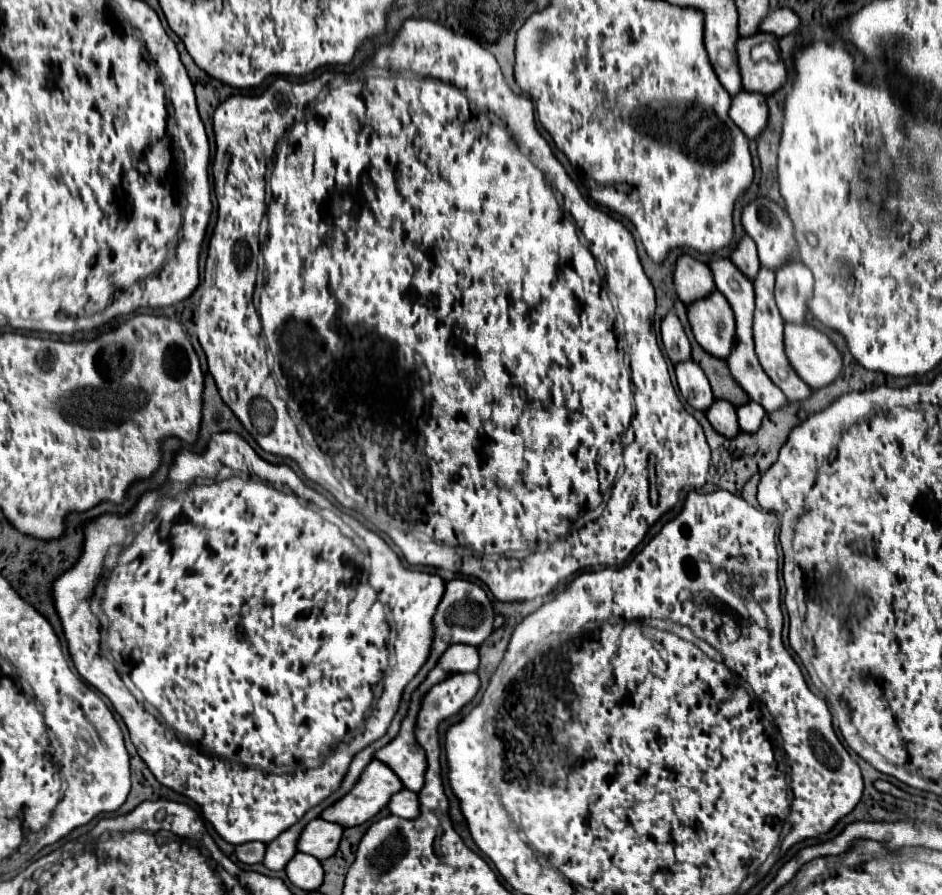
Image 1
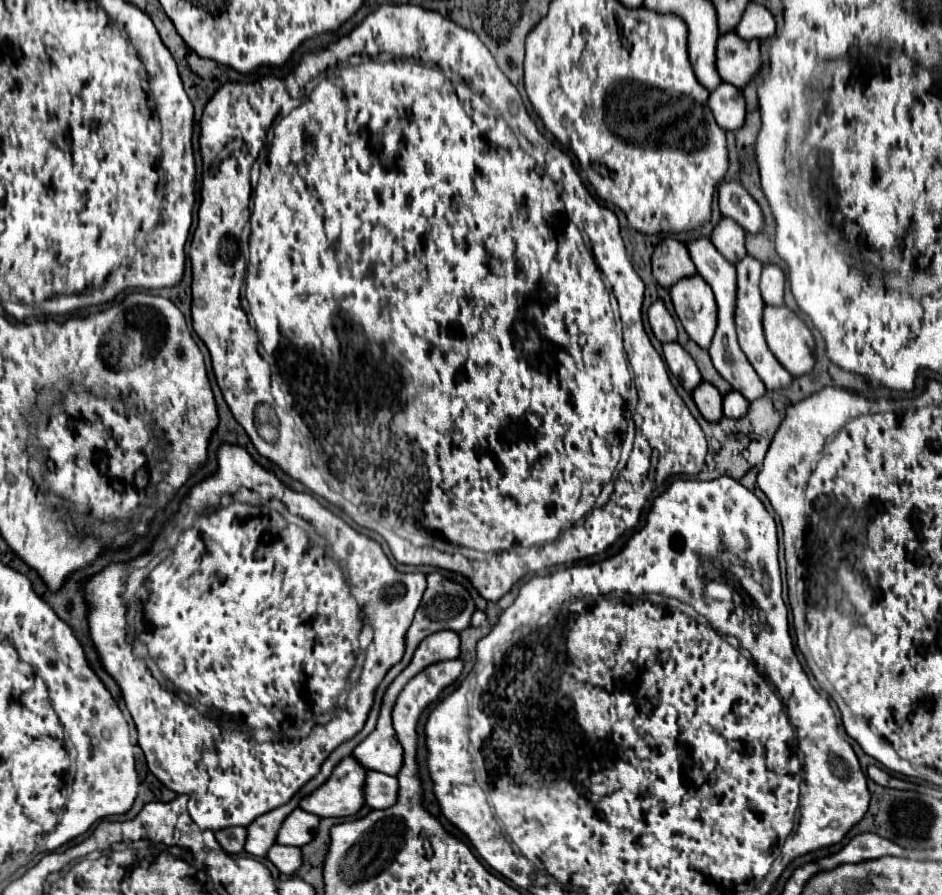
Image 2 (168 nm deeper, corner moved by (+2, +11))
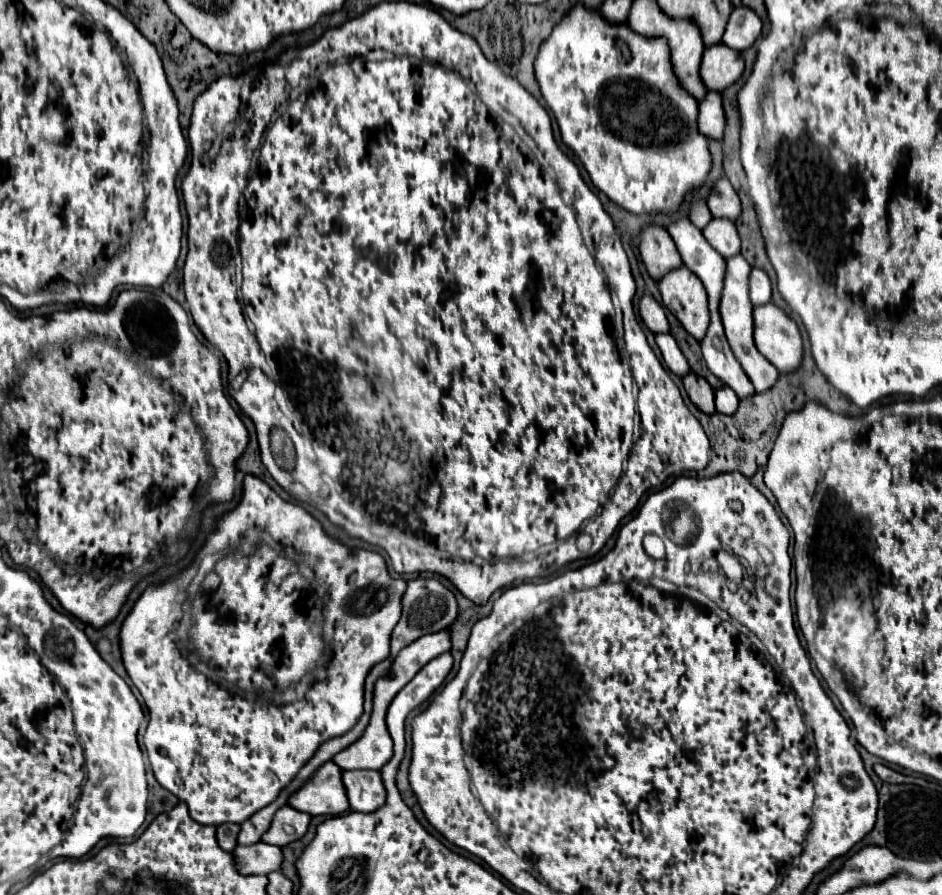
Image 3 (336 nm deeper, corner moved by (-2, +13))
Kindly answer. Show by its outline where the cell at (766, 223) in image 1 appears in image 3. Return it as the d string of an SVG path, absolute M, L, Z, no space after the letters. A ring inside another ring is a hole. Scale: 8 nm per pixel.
M723 176L713 184L713 190L707 196L707 206L713 218L729 218L735 220L741 214L741 202L731 182Z

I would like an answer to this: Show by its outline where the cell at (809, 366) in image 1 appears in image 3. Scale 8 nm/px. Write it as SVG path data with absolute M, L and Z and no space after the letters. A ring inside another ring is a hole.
M773 302L753 310L755 346L781 372L791 372L801 364L803 342L797 324Z

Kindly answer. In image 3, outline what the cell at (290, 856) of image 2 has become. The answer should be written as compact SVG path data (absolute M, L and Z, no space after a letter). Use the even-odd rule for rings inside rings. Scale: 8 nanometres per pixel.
M257 842L251 846L235 846L231 852L235 858L235 868L239 874L269 874L281 868L281 850L277 846Z

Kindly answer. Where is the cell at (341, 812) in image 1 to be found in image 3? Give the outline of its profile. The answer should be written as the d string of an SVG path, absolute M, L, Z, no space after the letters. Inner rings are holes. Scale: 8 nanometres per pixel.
M333 762L323 764L323 768L319 768L303 788L289 796L287 804L311 816L335 816L347 812L349 800L345 786L341 784L341 770Z

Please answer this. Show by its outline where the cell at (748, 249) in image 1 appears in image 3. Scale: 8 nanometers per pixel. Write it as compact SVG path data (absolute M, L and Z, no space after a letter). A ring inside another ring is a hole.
M713 218L703 228L703 236L723 258L731 258L731 256L739 254L739 250L741 250L741 240L739 240L737 228L727 218Z

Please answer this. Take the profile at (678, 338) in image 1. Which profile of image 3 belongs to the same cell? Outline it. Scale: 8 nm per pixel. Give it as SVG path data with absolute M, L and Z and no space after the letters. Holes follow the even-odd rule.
M645 292L643 298L639 300L639 316L643 318L645 326L647 326L653 334L661 334L661 332L665 334L665 332L669 332L667 316L665 316L661 304L657 304L655 298L653 298L649 292Z

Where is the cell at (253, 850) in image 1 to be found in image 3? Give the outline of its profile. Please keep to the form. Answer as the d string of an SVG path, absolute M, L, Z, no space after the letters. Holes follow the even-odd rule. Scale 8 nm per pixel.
M221 824L217 828L217 842L225 852L231 852L237 846L239 824Z

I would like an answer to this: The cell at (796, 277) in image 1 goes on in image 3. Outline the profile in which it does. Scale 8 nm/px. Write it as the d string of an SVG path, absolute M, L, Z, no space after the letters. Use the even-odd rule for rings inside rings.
M753 268L749 276L749 296L753 306L767 304L771 300L771 282L761 268Z

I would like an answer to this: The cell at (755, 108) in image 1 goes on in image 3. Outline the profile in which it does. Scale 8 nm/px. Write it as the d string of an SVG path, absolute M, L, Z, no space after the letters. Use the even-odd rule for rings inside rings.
M707 92L699 102L699 132L711 140L721 140L725 128L725 116L719 92Z

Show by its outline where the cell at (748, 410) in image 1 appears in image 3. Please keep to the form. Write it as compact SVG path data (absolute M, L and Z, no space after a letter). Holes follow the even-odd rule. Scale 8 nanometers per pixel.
M721 386L719 390L715 390L715 410L721 414L735 414L739 404L739 398L735 396L735 392L727 386Z

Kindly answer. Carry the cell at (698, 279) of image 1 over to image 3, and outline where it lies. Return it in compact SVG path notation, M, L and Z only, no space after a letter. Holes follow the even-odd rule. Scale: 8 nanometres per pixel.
M647 224L641 228L639 252L641 252L643 264L647 264L647 272L653 280L659 280L669 270L679 268L683 264L675 242L667 234L667 230L657 224Z

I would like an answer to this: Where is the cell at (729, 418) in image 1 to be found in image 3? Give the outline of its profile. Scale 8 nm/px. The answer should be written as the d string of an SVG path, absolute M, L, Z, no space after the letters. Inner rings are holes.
M689 372L687 376L683 376L683 386L687 396L691 398L691 402L705 414L715 414L715 392L709 386L707 380L703 380L703 376L695 376L695 372Z

